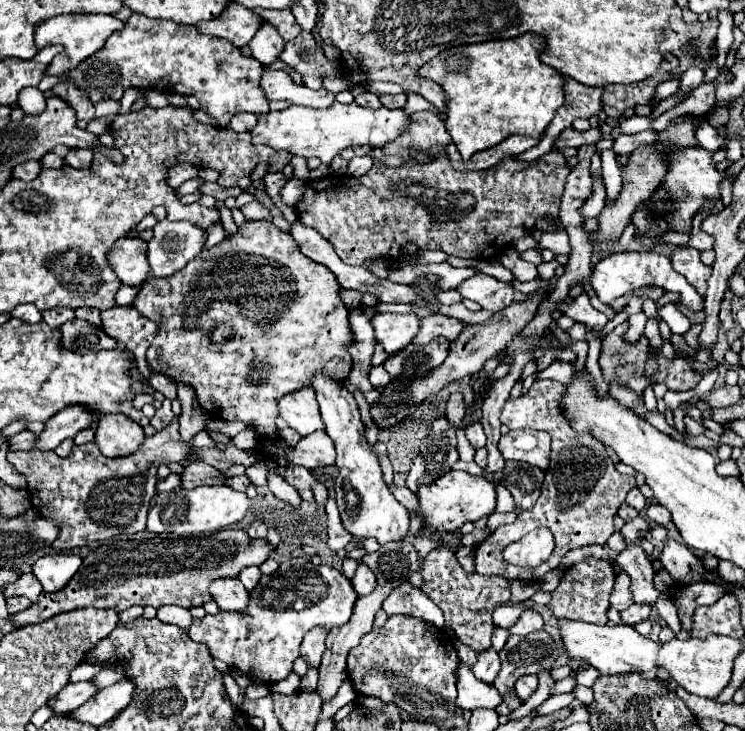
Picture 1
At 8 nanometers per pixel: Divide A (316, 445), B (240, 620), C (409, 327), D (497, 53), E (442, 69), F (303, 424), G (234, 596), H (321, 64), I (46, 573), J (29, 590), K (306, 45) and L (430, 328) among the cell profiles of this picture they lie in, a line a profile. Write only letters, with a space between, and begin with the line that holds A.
A
B
C
D E
F
G
H K
I
J
L

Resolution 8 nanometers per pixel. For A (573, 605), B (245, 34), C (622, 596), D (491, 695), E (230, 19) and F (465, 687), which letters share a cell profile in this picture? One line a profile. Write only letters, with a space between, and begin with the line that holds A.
A
B E
C
D F

